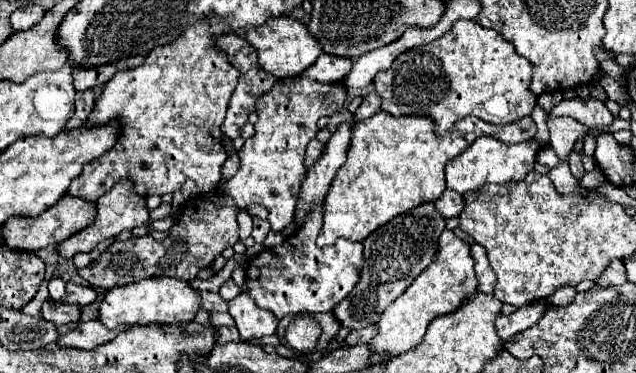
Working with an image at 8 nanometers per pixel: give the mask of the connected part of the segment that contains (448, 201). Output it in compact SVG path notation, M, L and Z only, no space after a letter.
M445 191L437 201L435 201L435 207L437 211L445 217L445 219L451 219L451 217L457 217L463 209L463 197L461 195L453 195L453 191Z

